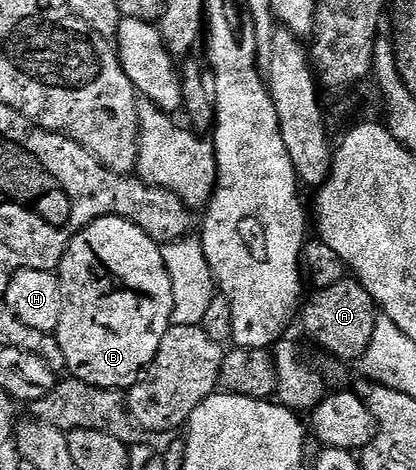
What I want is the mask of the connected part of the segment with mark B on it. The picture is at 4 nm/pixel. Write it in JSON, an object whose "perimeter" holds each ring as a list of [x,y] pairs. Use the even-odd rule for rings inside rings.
{"perimeter":[[[100,218],[89,225],[86,230],[73,237],[65,253],[65,258],[61,261],[59,277],[61,279],[61,315],[55,333],[59,340],[59,348],[63,348],[65,370],[72,377],[92,386],[98,386],[104,390],[128,391],[129,387],[137,383],[138,378],[149,369],[149,365],[155,360],[155,356],[159,352],[159,344],[163,344],[163,336],[169,331],[173,320],[175,296],[171,292],[171,276],[164,260],[164,249],[155,239],[147,236],[147,232],[143,228],[139,228],[127,220],[122,218]]]}

